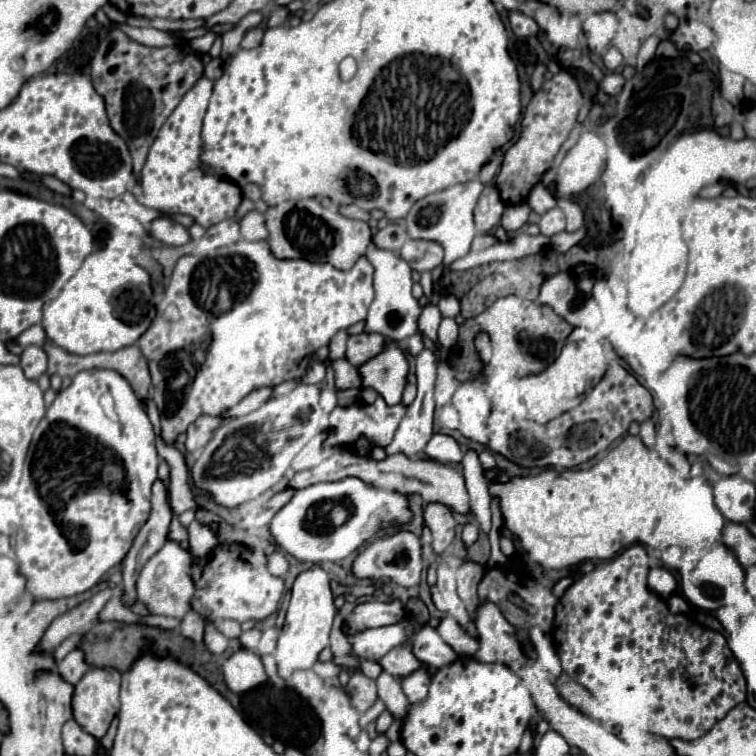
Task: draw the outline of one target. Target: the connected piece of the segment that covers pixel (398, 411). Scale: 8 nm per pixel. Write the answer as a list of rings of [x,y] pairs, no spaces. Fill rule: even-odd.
[[[408,385],[406,389],[404,389],[404,399],[402,399],[402,403],[398,405],[398,407],[388,407],[386,403],[384,403],[384,399],[376,399],[372,405],[360,405],[358,407],[358,403],[354,403],[354,405],[350,405],[350,407],[336,407],[332,413],[330,413],[330,427],[334,429],[330,435],[328,435],[328,439],[326,439],[326,445],[350,445],[350,443],[354,443],[360,435],[366,435],[374,445],[388,445],[390,441],[392,441],[392,437],[394,437],[394,431],[396,431],[396,427],[398,427],[398,423],[400,423],[400,419],[402,419],[402,415],[404,415],[404,407],[408,407],[412,401],[414,401],[414,397],[416,397],[416,385]]]

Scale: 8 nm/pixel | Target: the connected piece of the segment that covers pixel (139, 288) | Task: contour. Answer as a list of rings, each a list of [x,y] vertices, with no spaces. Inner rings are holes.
[[[94,251],[62,293],[44,305],[42,327],[52,343],[68,353],[88,355],[134,345],[156,317],[150,275],[134,257],[120,251]]]

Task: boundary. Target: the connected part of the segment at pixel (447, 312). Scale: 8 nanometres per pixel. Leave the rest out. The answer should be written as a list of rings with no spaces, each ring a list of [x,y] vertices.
[[[448,295],[448,297],[442,297],[438,301],[438,309],[442,313],[442,317],[456,317],[460,313],[460,301],[454,297],[454,295]]]

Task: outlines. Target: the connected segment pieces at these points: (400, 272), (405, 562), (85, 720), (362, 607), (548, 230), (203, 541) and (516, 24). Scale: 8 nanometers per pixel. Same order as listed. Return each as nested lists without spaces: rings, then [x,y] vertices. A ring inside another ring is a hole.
[[[370,241],[366,259],[374,267],[374,291],[376,297],[368,309],[366,329],[368,333],[382,333],[386,339],[402,341],[418,331],[418,317],[422,313],[422,305],[412,297],[412,269],[410,265],[390,249],[380,249],[374,241]]]
[[[400,531],[396,535],[378,539],[370,543],[364,553],[360,553],[354,561],[354,575],[358,579],[382,579],[390,577],[402,587],[412,587],[420,583],[420,569],[422,569],[422,557],[420,557],[420,539],[408,531]]]
[[[90,669],[74,689],[72,709],[74,719],[90,735],[100,739],[110,721],[120,709],[118,701],[120,691],[120,671],[118,669]]]
[[[400,599],[392,601],[366,601],[358,603],[354,611],[344,619],[344,629],[348,633],[362,633],[366,629],[376,629],[376,627],[386,627],[386,625],[396,625],[404,621],[404,607]]]
[[[554,207],[554,209],[546,211],[546,213],[542,215],[542,219],[540,219],[540,223],[538,223],[538,225],[540,225],[540,233],[542,233],[542,235],[546,235],[546,237],[550,237],[550,235],[554,235],[554,233],[564,231],[566,221],[564,221],[564,213],[562,213],[562,209]]]
[[[192,521],[188,525],[188,539],[190,539],[190,551],[196,557],[210,555],[214,551],[214,547],[218,545],[218,539],[212,533],[212,529],[206,525],[200,525],[198,521]]]
[[[510,11],[510,27],[516,37],[534,37],[540,31],[538,23],[532,17],[516,11]]]

